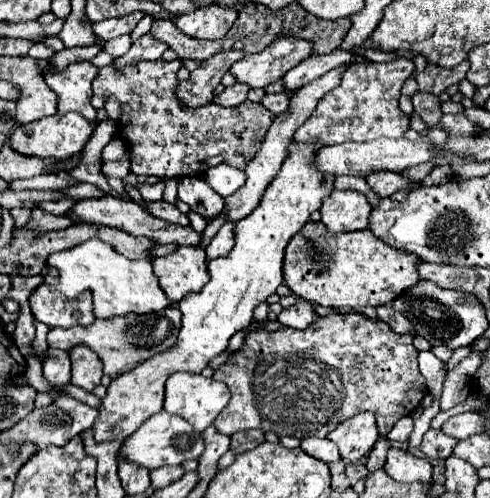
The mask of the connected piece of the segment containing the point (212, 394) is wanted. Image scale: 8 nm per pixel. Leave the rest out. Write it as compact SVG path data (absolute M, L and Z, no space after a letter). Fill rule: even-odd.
M176 372L166 382L166 400L164 410L170 414L178 414L184 420L188 420L196 430L206 430L214 418L226 408L230 402L230 390L224 382L218 382L214 378L206 378L202 374L190 374L190 372Z

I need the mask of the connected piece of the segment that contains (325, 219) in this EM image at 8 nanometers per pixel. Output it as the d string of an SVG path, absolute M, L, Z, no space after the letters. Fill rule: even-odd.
M334 190L322 200L322 224L330 232L354 232L368 226L372 206L366 196L356 190Z

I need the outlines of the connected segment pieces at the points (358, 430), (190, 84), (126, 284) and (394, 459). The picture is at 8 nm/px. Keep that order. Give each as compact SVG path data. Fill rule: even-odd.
M360 412L354 418L342 422L328 438L338 446L344 460L360 460L378 440L376 418L372 412Z
M228 50L218 52L212 58L198 64L194 72L190 72L188 80L180 80L176 86L176 94L186 108L198 108L210 104L214 98L214 88L220 84L222 76L230 70L236 60L242 60L244 52Z
M92 238L82 246L74 246L62 254L52 254L48 266L56 266L60 272L60 292L64 296L78 296L80 292L92 290L93 313L95 318L114 318L126 314L150 314L172 306L164 290L154 276L150 260L128 260L118 254L110 244Z
M400 448L388 450L388 460L384 464L384 470L396 482L430 482L432 480L432 464L426 458L418 458Z

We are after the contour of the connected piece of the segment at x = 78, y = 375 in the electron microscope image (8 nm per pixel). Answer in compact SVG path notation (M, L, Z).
M74 346L70 350L70 360L72 360L72 384L92 392L102 378L102 362L98 354L94 354L88 346Z

